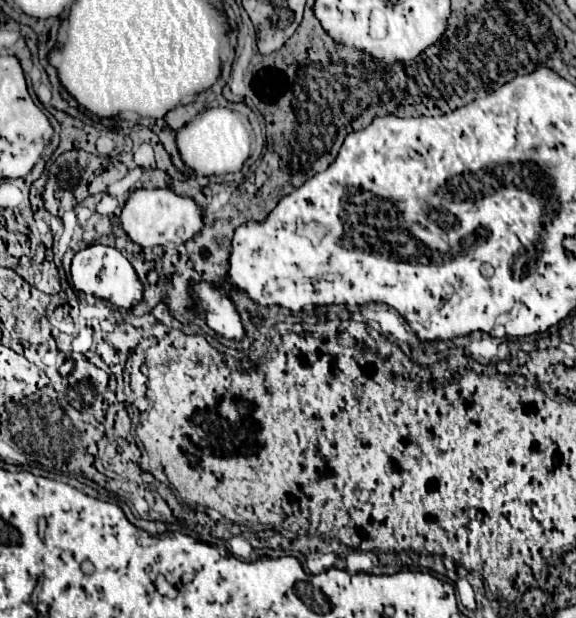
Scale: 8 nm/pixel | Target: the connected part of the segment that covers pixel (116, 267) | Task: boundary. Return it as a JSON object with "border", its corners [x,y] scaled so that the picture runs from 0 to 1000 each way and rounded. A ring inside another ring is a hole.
{"border":[[[175,395],[151,398],[127,414],[127,421],[123,421],[123,460],[134,472],[158,476],[165,482],[186,485],[196,495],[217,498],[217,502],[238,495],[248,482],[248,460],[241,456],[238,440],[231,437],[227,424],[203,401],[175,398]]]}

